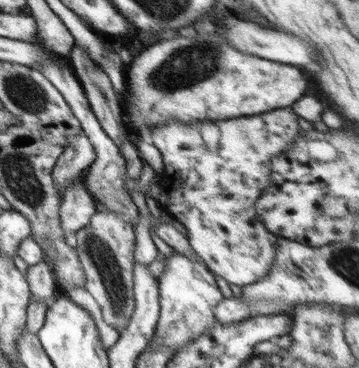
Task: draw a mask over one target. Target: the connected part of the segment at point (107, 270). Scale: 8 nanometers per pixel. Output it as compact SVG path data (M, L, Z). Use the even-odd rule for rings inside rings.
M98 211L91 217L89 226L76 233L75 248L85 276L85 289L95 298L103 319L118 333L130 322L135 311L134 271L137 238L134 223L123 214Z

